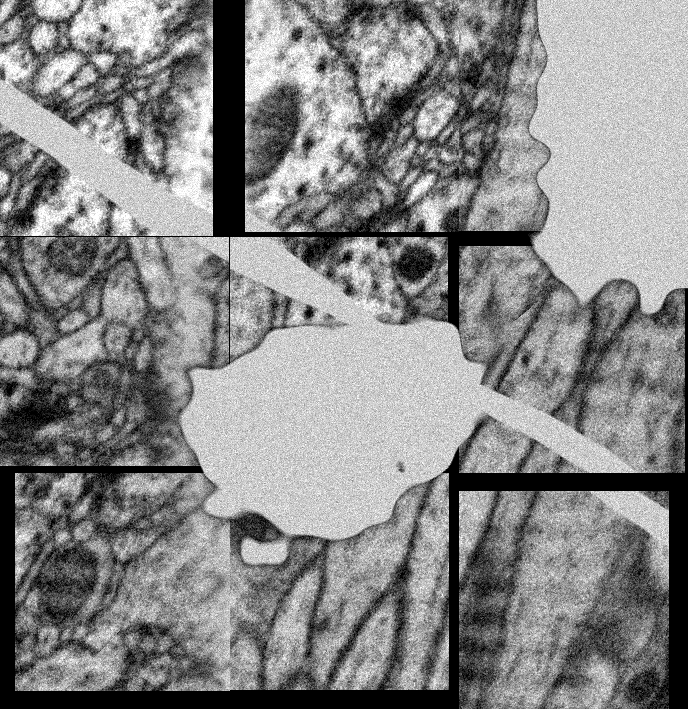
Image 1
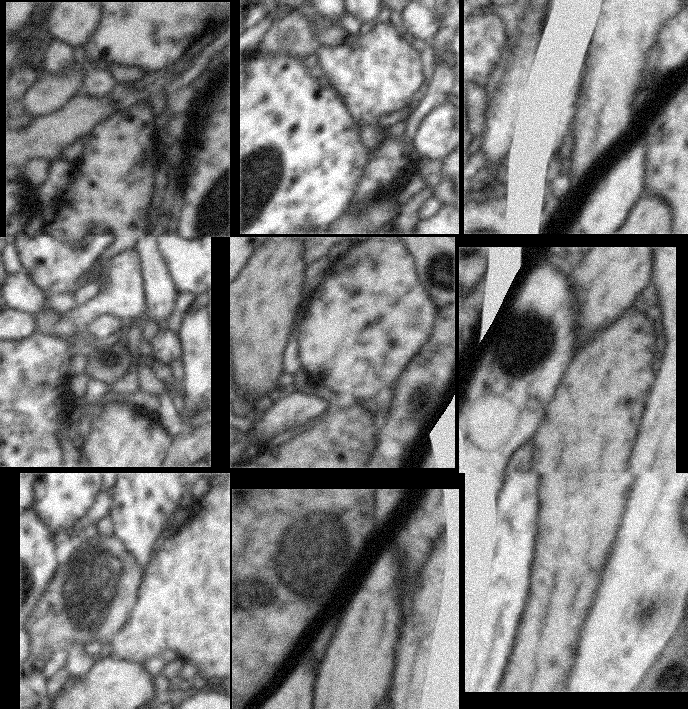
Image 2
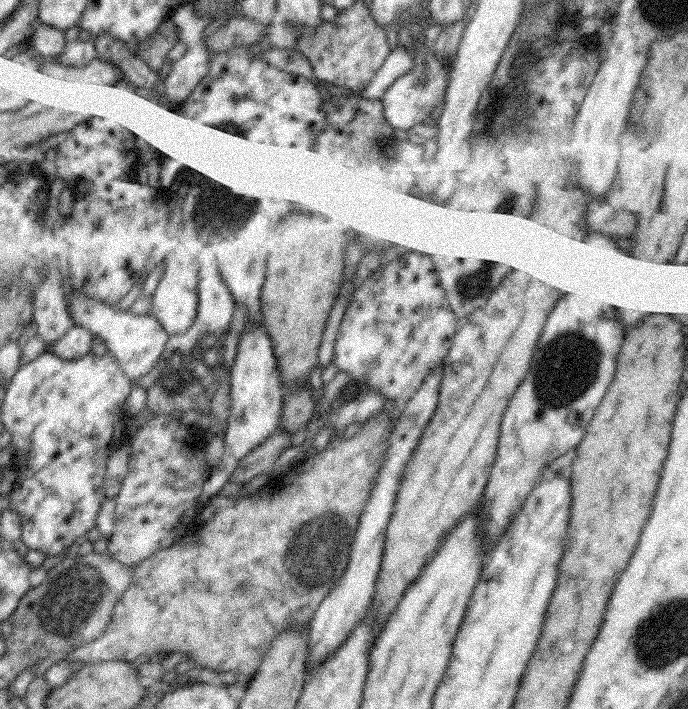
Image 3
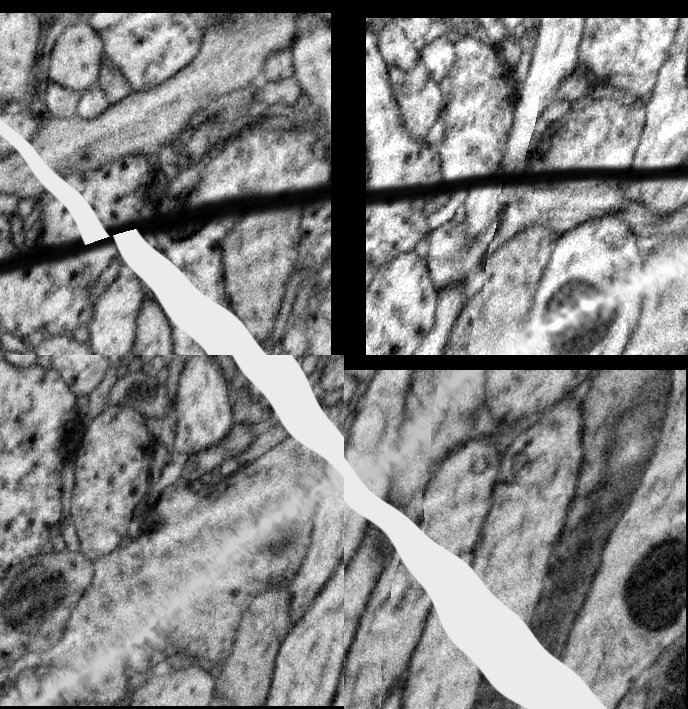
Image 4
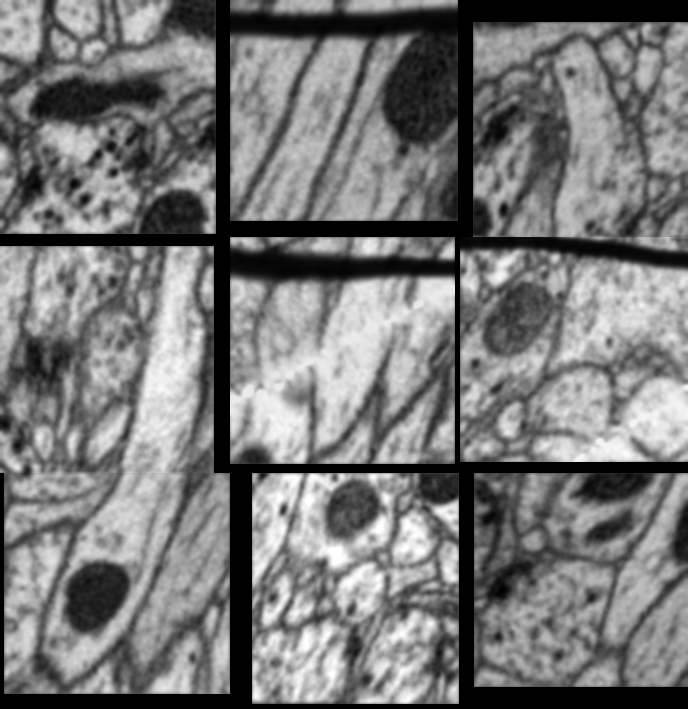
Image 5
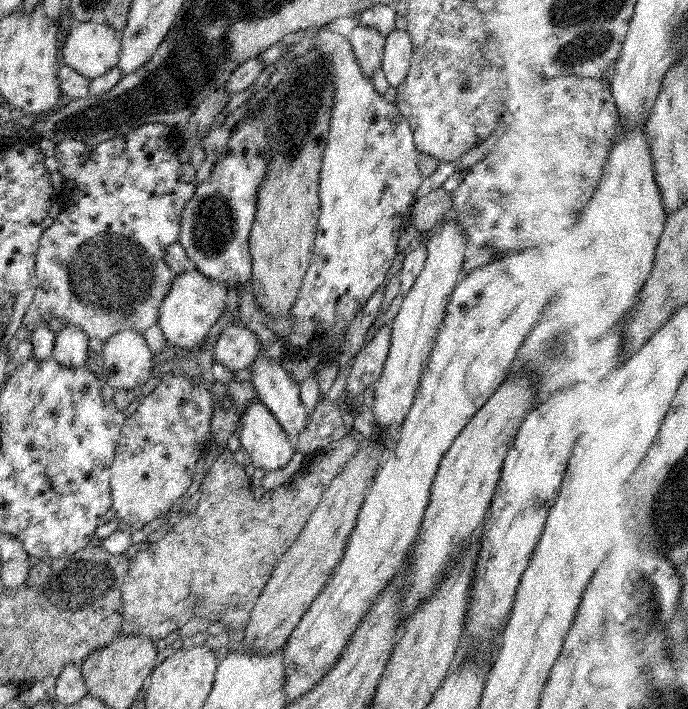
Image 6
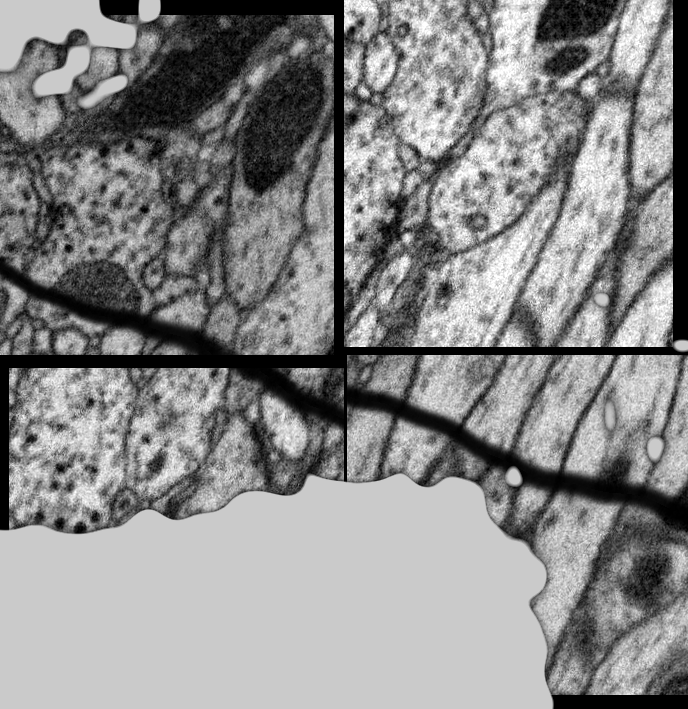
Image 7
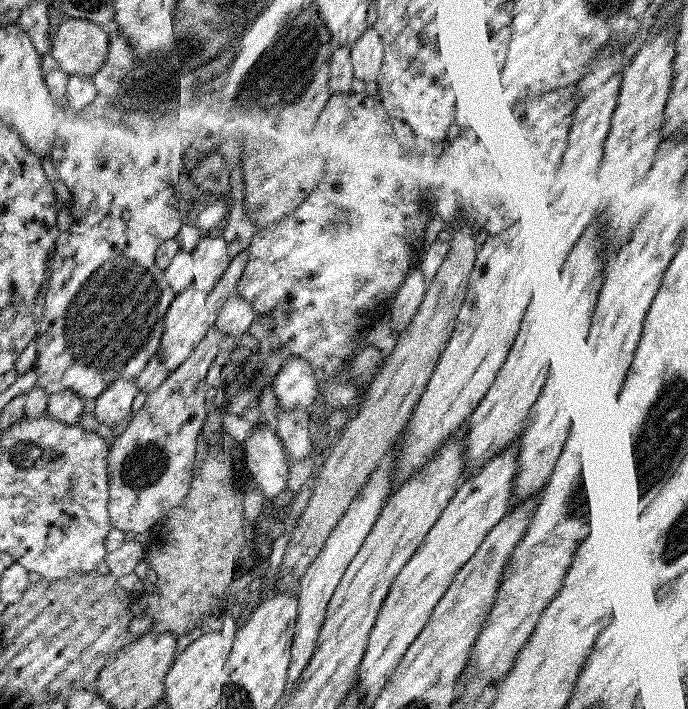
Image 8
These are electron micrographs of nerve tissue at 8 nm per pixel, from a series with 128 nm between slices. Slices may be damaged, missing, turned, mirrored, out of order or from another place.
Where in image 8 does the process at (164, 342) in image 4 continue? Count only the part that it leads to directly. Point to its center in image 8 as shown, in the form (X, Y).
(235, 317)

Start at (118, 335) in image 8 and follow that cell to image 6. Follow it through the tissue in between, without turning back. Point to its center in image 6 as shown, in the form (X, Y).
(102, 264)

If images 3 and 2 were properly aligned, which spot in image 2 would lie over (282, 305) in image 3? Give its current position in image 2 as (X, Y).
(245, 311)

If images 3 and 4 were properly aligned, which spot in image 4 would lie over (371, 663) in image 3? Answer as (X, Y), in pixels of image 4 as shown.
(341, 649)

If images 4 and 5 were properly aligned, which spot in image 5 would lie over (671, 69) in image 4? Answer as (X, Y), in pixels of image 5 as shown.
(654, 537)

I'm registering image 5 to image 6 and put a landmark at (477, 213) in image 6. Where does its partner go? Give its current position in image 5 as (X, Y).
(10, 481)

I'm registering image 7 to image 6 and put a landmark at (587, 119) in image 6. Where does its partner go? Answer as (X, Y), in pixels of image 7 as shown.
(565, 126)

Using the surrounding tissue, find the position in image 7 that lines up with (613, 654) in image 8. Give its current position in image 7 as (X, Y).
(631, 648)

